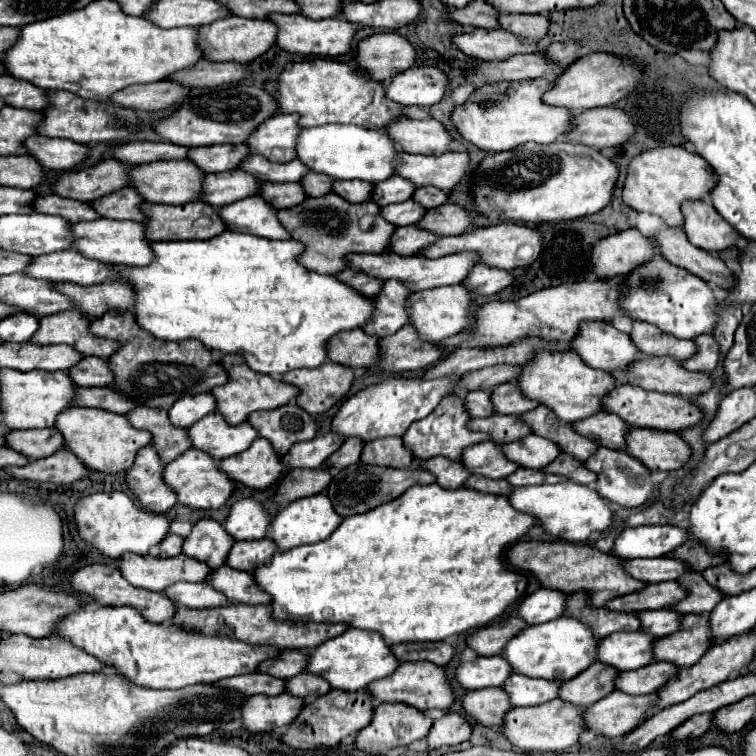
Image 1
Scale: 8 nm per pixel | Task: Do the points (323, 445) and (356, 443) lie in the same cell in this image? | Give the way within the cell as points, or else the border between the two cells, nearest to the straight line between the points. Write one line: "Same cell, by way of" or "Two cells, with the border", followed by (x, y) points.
Two cells, with the border (325, 465), (326, 460), (328, 460), (328, 458), (334, 452), (336, 452), (336, 450), (338, 450), (340, 446), (342, 446), (345, 439)

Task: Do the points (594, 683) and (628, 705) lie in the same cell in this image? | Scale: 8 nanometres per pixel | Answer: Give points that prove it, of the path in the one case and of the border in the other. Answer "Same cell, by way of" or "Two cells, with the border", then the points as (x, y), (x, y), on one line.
Two cells, with the border (581, 709), (595, 704), (614, 690)

